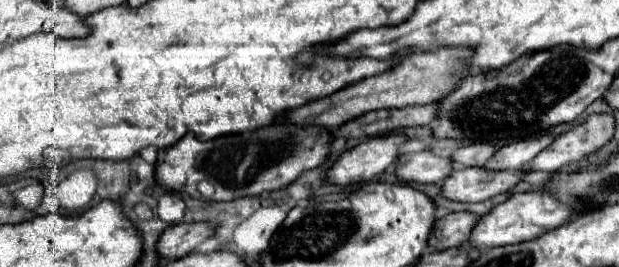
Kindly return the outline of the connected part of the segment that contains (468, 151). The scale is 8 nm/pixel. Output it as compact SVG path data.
M471 144L455 150L451 154L451 160L461 166L483 166L489 156L493 156L495 148L491 144Z

